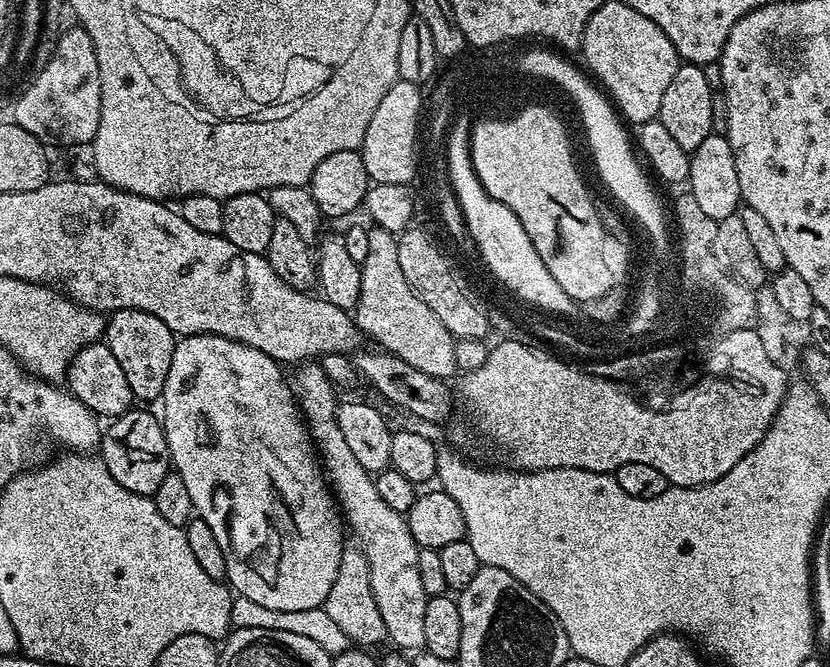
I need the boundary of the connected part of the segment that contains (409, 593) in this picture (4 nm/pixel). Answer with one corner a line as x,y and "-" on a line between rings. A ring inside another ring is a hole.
304,362
299,365
300,373
297,374
296,380
294,379
294,391
296,399
300,405
300,410
304,418
305,424
308,425
308,433
312,435
312,442
315,451
318,453
319,463
322,465
322,471
327,479
328,487
332,490
332,495
336,497
336,503
342,513
343,519
346,521
347,527
356,535
355,543
359,549
363,552
366,562
369,564
369,576
370,586
373,590
374,601
377,602
378,611
382,614
382,620
385,622
385,630
387,632
387,639
396,643
400,650
408,650
404,648
416,648
420,650
424,648
426,642
425,633
425,619
426,619
426,602
428,601
428,595
426,590
422,590
422,578
418,575
418,554
421,547
414,542
414,538
410,534
410,526
406,519
405,513
394,510
391,506
386,506
385,500
382,499
382,494
378,494
378,486
376,485
373,473
366,470
366,466
362,466
362,462
358,462
358,458
354,458
354,454
350,454
350,445
346,443
346,438
342,438
342,430
338,430
338,405
336,405
336,395
338,395
338,389
332,380
320,369
319,363
316,362

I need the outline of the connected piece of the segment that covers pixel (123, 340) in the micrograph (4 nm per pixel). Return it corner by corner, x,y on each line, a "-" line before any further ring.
123,308
107,317
108,349
110,354
114,354
114,359
122,365
122,371
126,373
126,382
137,401
159,401
163,397
166,374
170,374
170,362
174,358
177,339
176,333
170,330
170,326
166,326
166,322
162,322
162,318
146,314
146,310

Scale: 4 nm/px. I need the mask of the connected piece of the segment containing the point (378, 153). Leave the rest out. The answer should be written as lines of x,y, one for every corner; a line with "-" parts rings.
397,78
394,86
390,86
390,90
386,90
385,96
382,98
382,103
379,104
374,110
373,116
370,118
370,126
366,126
366,138
360,143
359,153
362,162
366,162
366,174
372,184
385,184
386,182
398,182
399,184
412,184
416,176
416,154
418,158
418,148
416,152
416,127
421,127
422,121
419,118
419,106
422,103
422,92
417,85
406,82
405,80

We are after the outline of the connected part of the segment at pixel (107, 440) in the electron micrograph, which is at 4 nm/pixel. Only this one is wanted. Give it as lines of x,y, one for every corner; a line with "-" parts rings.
133,406
127,412
115,417
112,424
103,429
98,445
98,455
103,460
106,470
110,470
110,478
118,482
126,490
134,494
155,497
158,486
162,486
162,478
170,471
168,459
168,443
164,433
161,417
147,412
147,407

